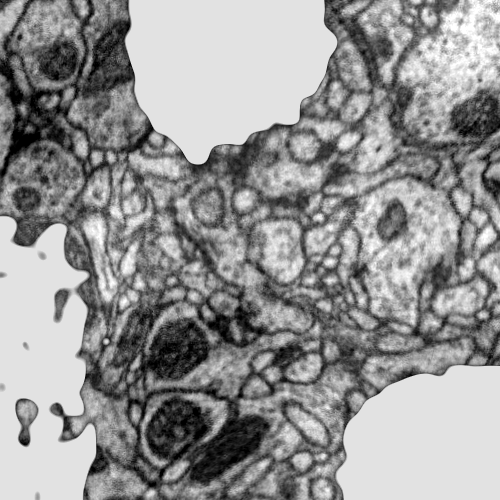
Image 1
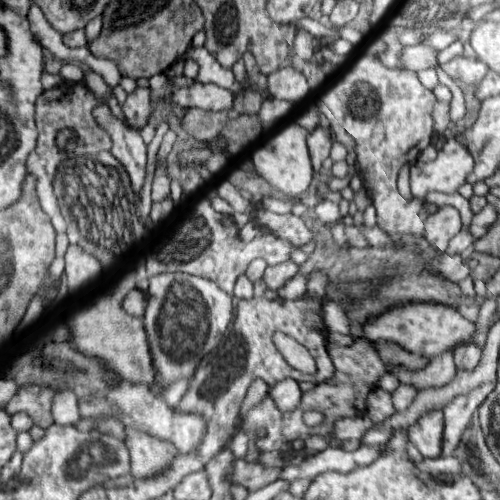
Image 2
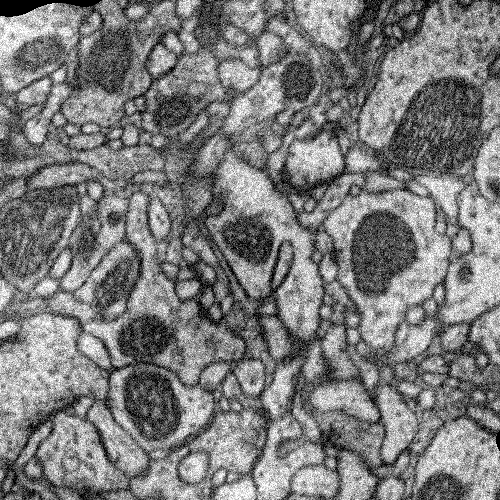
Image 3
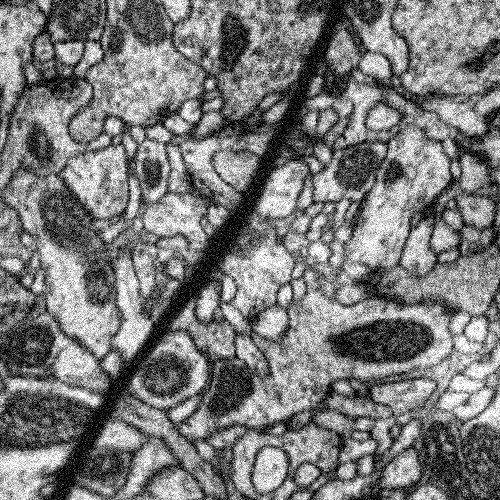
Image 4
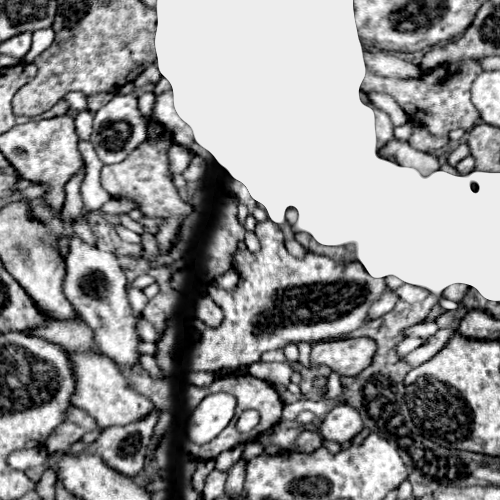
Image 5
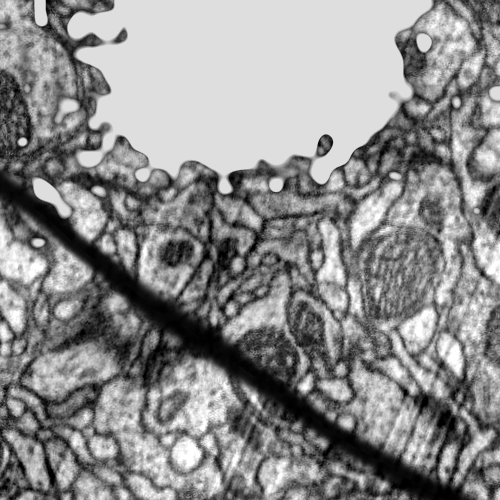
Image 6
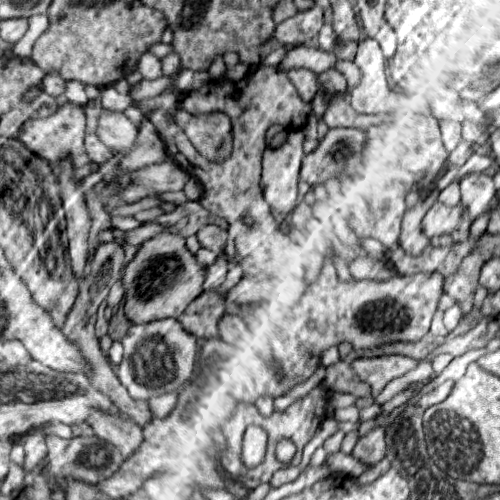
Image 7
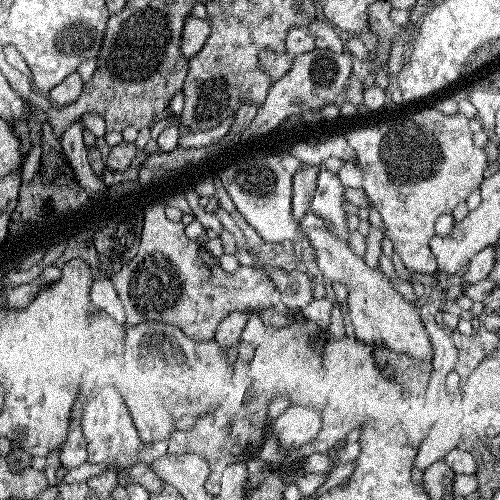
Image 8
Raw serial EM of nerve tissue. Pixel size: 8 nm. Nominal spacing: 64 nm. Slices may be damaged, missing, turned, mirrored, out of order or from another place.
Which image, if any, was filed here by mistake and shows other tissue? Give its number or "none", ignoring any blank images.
none

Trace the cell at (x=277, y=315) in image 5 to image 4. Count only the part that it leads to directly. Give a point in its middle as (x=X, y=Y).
(x=331, y=340)

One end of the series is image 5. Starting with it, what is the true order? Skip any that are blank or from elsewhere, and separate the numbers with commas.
5, 4, 7, 1, 2, 6, 8, 3

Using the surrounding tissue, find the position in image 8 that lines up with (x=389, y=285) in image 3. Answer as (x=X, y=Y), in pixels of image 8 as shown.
(x=422, y=197)

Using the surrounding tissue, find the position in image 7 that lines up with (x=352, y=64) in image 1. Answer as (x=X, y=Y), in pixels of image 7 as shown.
(x=344, y=5)

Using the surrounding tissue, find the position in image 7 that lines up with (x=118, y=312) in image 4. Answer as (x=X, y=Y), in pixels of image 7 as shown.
(x=70, y=292)

